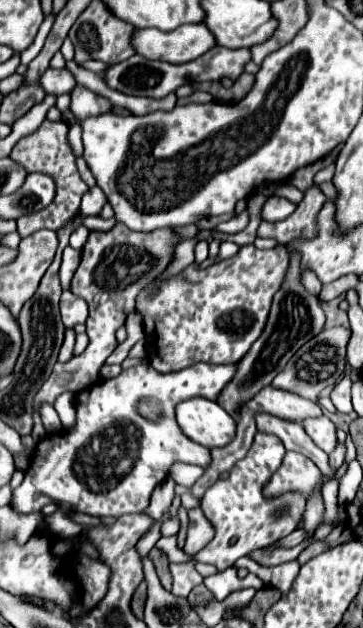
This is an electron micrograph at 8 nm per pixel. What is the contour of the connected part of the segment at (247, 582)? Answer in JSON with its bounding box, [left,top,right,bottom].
[203,567,264,601]

